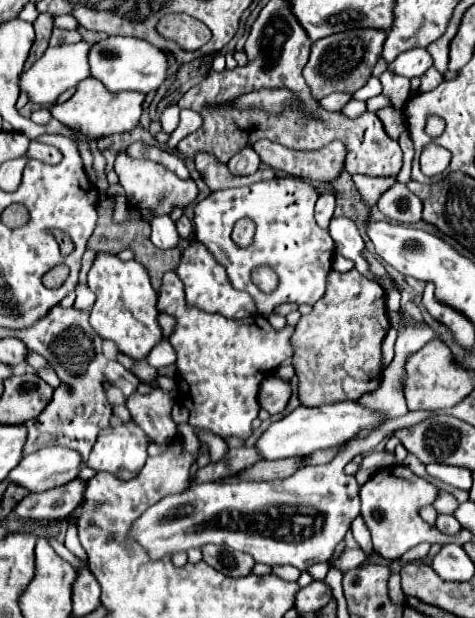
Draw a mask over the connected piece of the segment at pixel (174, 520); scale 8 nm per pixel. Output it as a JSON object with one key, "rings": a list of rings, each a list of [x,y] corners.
{"rings":[[[418,410],[390,419],[368,437],[346,445],[328,465],[302,467],[286,479],[190,485],[186,493],[164,497],[164,501],[152,505],[134,523],[130,537],[138,539],[152,559],[214,543],[250,553],[258,563],[292,565],[300,571],[314,563],[330,561],[336,545],[350,529],[352,519],[360,515],[360,485],[352,475],[344,475],[344,465],[356,455],[370,451],[370,445],[378,445],[395,431],[414,426],[433,415]]]}

